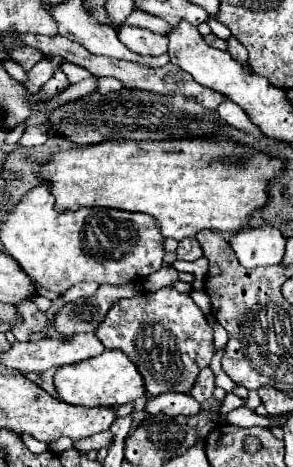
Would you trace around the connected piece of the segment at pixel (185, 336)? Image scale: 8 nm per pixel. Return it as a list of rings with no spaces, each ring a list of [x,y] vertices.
[[[174,288],[116,300],[96,330],[96,336],[104,348],[122,350],[138,366],[150,396],[162,392],[188,394],[200,370],[210,366],[210,358],[214,356],[214,338],[206,316],[190,296]]]

